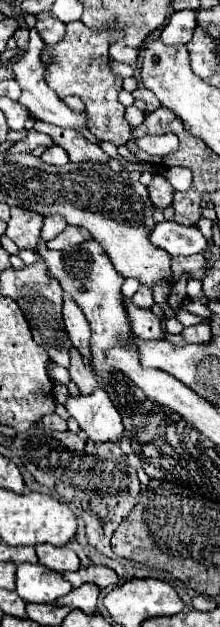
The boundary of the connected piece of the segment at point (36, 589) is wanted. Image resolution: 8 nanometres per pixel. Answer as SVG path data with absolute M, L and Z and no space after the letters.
M19 564L17 566L17 594L25 602L53 604L67 594L73 586L55 570L43 564Z

